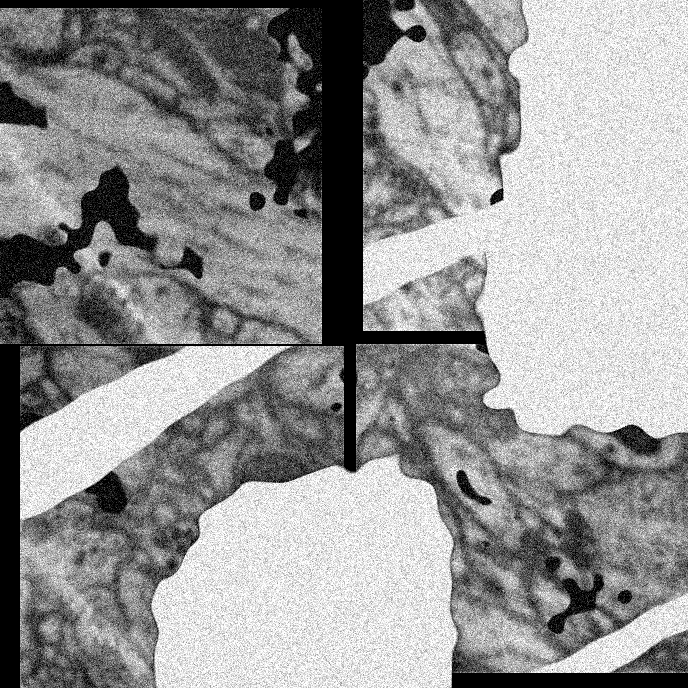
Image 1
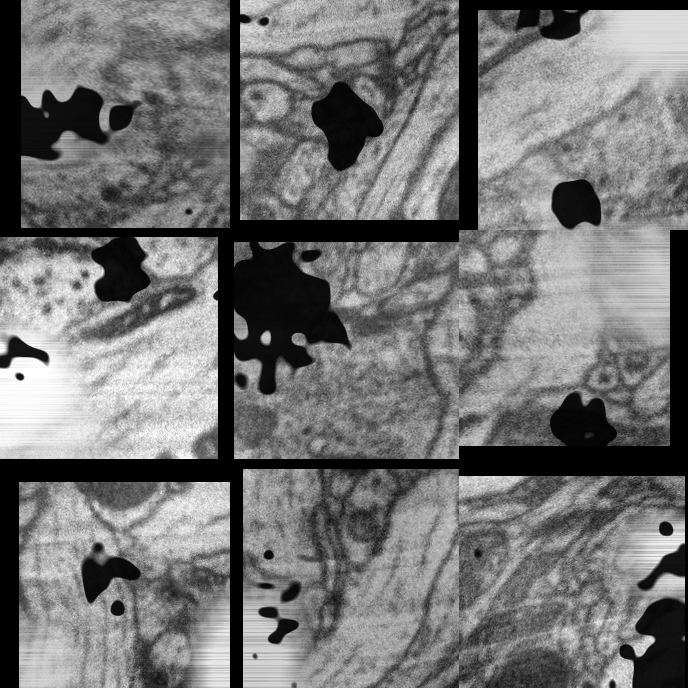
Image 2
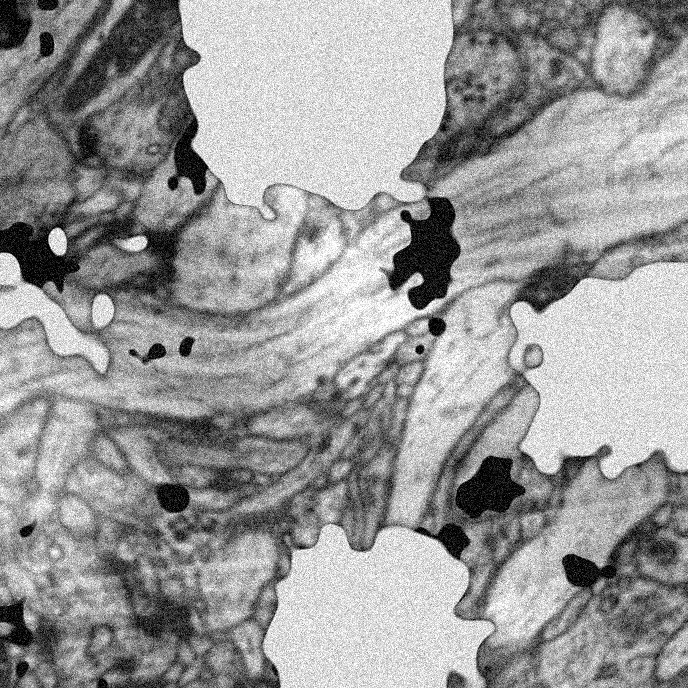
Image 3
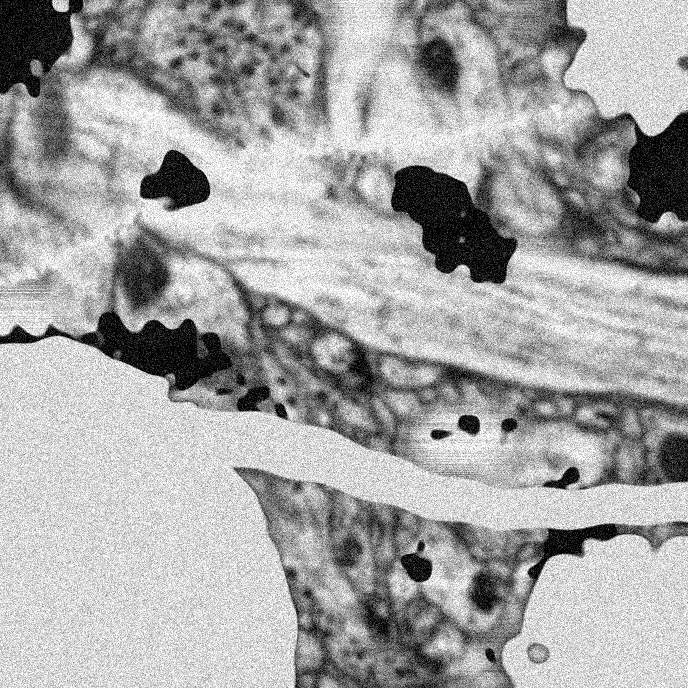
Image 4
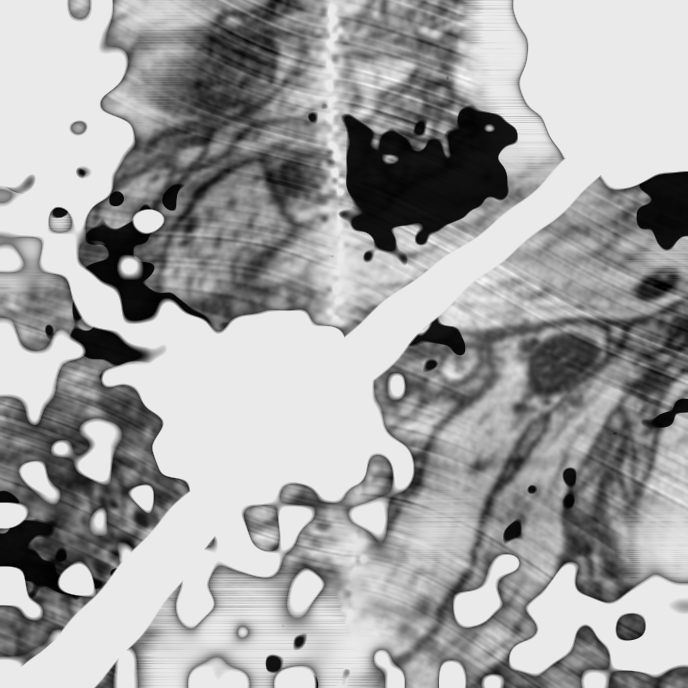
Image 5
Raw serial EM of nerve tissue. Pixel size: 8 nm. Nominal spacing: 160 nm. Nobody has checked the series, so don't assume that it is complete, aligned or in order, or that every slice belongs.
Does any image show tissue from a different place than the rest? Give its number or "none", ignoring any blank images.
none

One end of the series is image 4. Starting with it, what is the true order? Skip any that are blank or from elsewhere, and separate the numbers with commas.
4, 3, 1, 5, 2

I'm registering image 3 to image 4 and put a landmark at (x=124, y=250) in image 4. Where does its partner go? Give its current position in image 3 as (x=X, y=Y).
(x=577, y=267)

